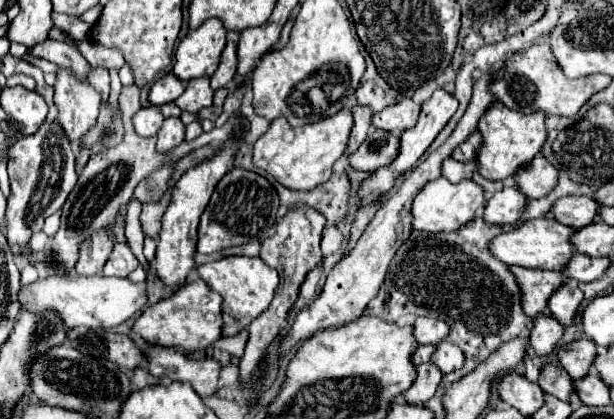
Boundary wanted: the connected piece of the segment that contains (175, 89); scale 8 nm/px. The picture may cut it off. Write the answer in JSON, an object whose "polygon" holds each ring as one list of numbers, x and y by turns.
{"polygon":[[164,73,162,77,158,77,158,81,150,87,150,93,148,93,148,101,156,107,164,105,164,103,170,103,174,101,176,97,182,95,186,83,180,81,174,73]]}

